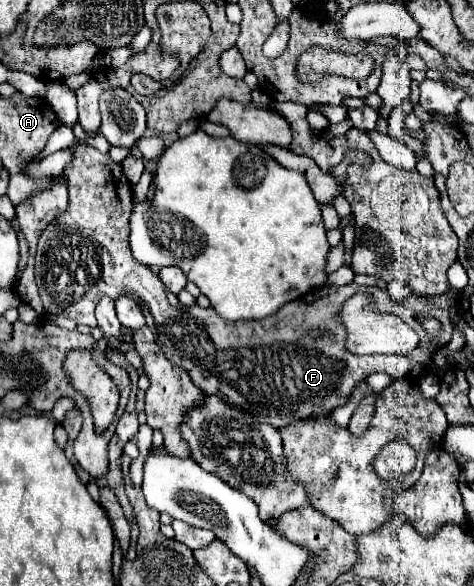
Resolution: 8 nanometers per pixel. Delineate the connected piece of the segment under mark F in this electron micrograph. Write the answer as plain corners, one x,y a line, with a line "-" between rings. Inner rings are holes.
77,141
77,143
69,145
69,149
73,151
73,159
65,167
65,177
69,183
69,207
63,215
59,215
53,223
47,225
47,229
41,235
41,243
37,247
37,263
41,263
41,265
37,265
37,287
39,287
39,293
43,293
41,303
49,315
63,315
63,317
73,319
75,323
83,323
83,325
91,327
91,325
97,325
97,321
95,321
97,299
101,295
117,299
121,293
125,293
125,295
133,297
135,301
139,301
139,305
145,313
145,319
147,319
147,327
155,333
155,341
157,341
159,349
175,365
181,365
189,373
191,381
199,389
203,389
203,393
221,395
231,407
239,407
239,409
251,413
253,417
257,417
259,421
269,423
273,427
289,425
289,419
329,415
331,409
345,405
353,387
361,379
365,379
367,375
371,375
375,371
385,371
393,379
401,379
401,377
419,379
419,375
423,375
427,371
435,349
449,343
453,327
451,327
451,317
447,311
433,309
433,319
437,319
441,323
441,331
439,331
439,345
431,345
433,337
421,327
421,323
417,319
419,311
413,309
413,305
411,307
389,305
387,293
383,289
365,287
365,285
361,287
355,283
349,283
343,287
323,285
319,289
313,289
305,297
289,301
287,305
283,305
283,309
275,311
271,317
265,317
263,321
223,321
223,317
219,317
219,313
215,313
213,307
209,307
209,309
201,309
199,305
185,307
183,303
179,303
179,299
171,291
165,289
161,279
149,267
137,263
131,257
127,235
129,235
129,213
131,213
133,197
131,197
127,177
119,171
121,163
113,163
109,159
109,155
99,153
95,147
91,147
87,143
-
75,283
83,289
83,293
75,293
-
355,293
371,295
377,311
385,309
397,317
413,317
413,329
417,329
417,333
421,335
419,351
413,351
413,355
407,355
407,357
401,357
401,355
353,355
345,347
347,329
343,329
343,321
339,321
339,309
343,307
343,301
347,301
347,297
353,297
-
313,327
319,327
321,331
325,331
315,341
305,337
305,331
313,329

